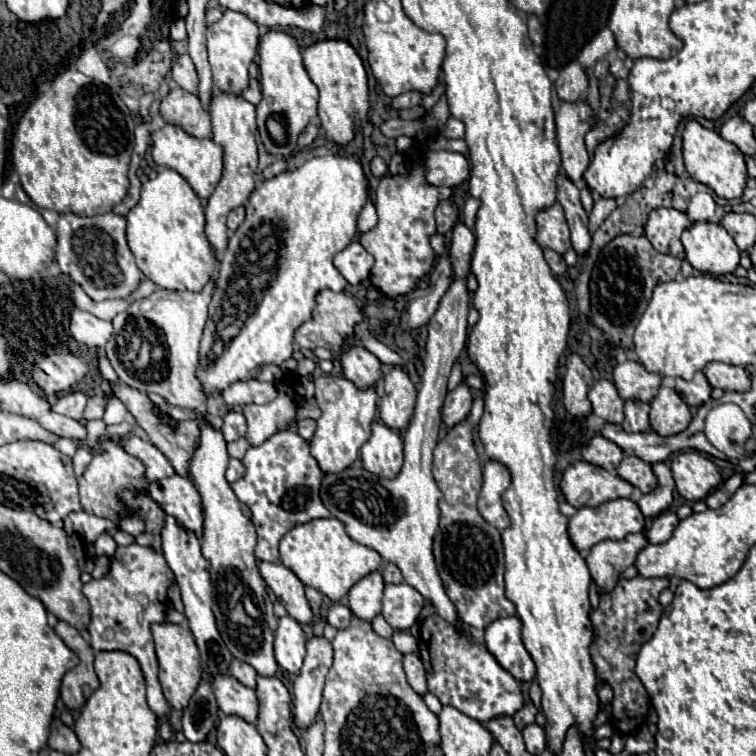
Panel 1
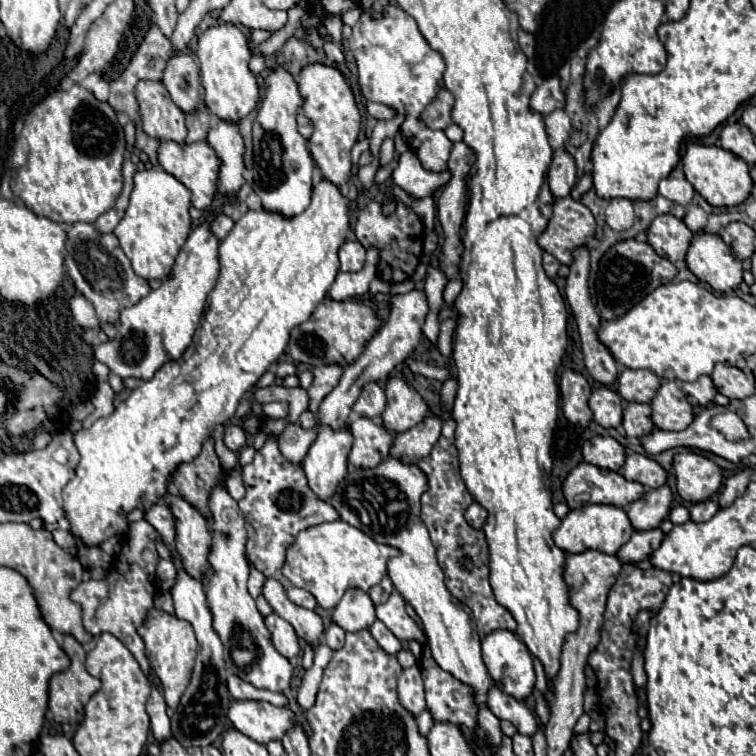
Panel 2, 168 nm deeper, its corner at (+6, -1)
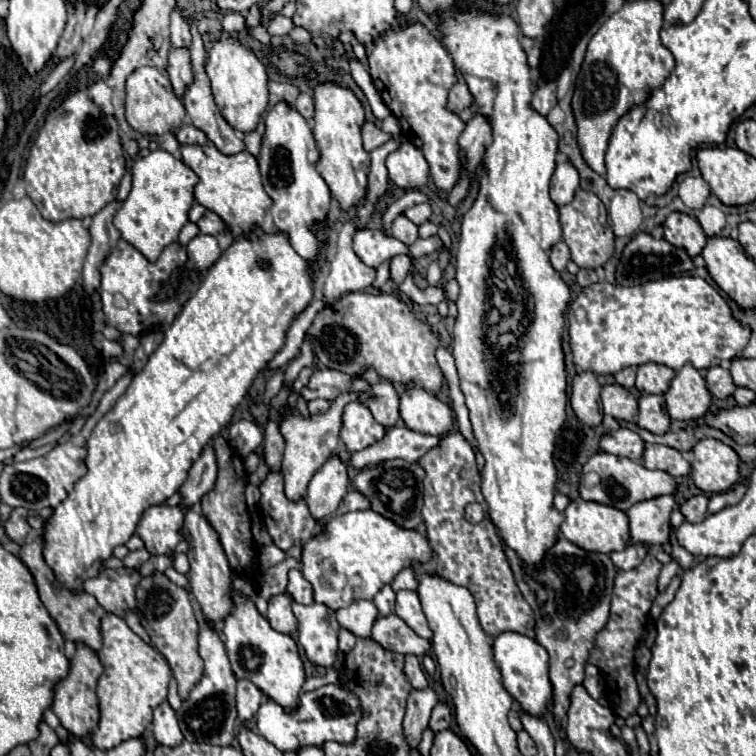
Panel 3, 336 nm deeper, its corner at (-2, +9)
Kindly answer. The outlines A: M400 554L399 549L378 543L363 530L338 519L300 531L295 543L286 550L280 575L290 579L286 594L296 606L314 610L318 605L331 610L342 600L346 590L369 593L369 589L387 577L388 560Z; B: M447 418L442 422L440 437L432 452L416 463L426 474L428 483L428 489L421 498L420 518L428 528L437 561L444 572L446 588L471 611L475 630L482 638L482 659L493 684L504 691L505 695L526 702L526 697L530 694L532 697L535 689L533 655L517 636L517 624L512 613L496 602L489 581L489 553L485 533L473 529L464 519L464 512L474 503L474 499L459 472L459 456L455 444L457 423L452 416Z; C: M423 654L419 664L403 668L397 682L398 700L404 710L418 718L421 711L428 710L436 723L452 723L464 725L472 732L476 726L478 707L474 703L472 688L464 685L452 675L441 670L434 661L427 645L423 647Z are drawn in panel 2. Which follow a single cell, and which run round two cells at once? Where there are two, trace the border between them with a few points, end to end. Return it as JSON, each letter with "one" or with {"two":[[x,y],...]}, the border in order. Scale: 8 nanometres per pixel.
{"A":{"two":[[289,585],[305,588],[313,596],[317,604]]},"B":{"two":[[516,634],[511,630],[499,628],[489,632],[482,639]]},"C":{"two":[[418,664],[423,687],[427,709]]}}

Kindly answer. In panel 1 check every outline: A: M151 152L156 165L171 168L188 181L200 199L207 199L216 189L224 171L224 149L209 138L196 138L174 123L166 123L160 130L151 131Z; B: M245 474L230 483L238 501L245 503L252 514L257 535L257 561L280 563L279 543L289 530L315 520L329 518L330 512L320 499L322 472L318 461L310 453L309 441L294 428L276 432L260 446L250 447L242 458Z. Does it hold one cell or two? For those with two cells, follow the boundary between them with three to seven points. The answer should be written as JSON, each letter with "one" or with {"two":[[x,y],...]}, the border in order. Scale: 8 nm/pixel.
{"A":"one","B":"one"}

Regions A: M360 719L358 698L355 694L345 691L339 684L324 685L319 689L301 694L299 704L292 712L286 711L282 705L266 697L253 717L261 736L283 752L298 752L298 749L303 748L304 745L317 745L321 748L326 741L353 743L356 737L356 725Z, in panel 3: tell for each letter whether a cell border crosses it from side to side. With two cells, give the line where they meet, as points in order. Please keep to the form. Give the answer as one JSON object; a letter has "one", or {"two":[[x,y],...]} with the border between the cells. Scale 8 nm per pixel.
{"A":"one"}

